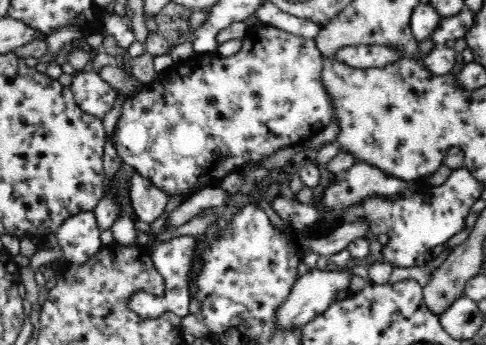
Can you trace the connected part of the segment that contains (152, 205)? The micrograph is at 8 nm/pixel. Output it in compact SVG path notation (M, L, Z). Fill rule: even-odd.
M136 171L130 183L129 196L135 215L138 216L140 226L148 227L164 213L168 195L162 188L156 187Z

